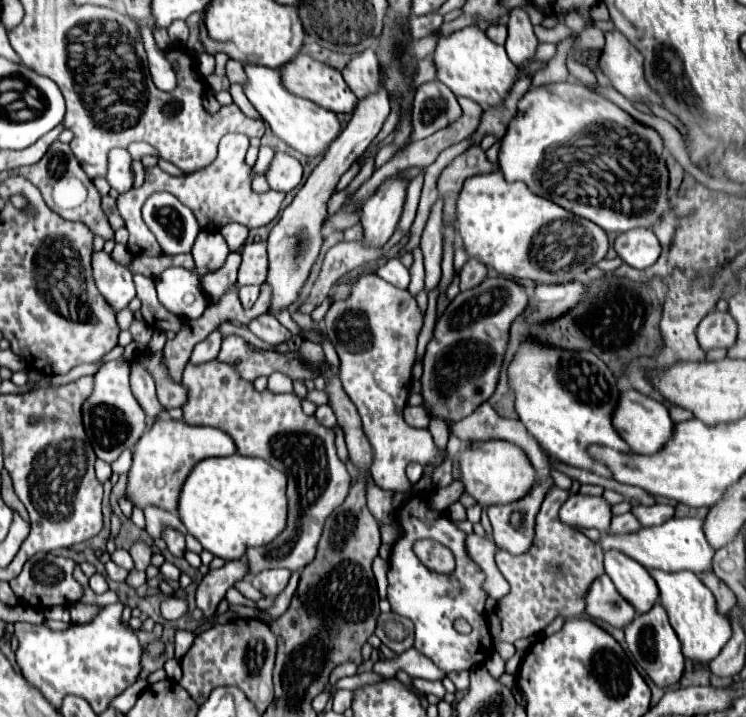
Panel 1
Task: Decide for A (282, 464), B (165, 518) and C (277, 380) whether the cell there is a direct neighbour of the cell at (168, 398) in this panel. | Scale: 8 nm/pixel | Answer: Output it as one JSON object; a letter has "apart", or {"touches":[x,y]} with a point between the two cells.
{"A":{"touches":[184,392]},"B":"apart","C":"apart"}

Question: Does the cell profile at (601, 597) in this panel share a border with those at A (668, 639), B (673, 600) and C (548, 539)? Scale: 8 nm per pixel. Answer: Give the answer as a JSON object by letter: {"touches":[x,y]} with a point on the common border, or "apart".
{"A":{"touches":[631,622]},"B":"apart","C":{"touches":[587,590]}}

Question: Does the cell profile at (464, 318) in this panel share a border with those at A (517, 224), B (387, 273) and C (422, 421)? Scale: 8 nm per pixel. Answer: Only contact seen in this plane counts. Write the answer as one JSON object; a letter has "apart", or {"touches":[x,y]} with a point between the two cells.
{"A":{"touches":[505,276]},"B":"apart","C":{"touches":[426,412]}}

